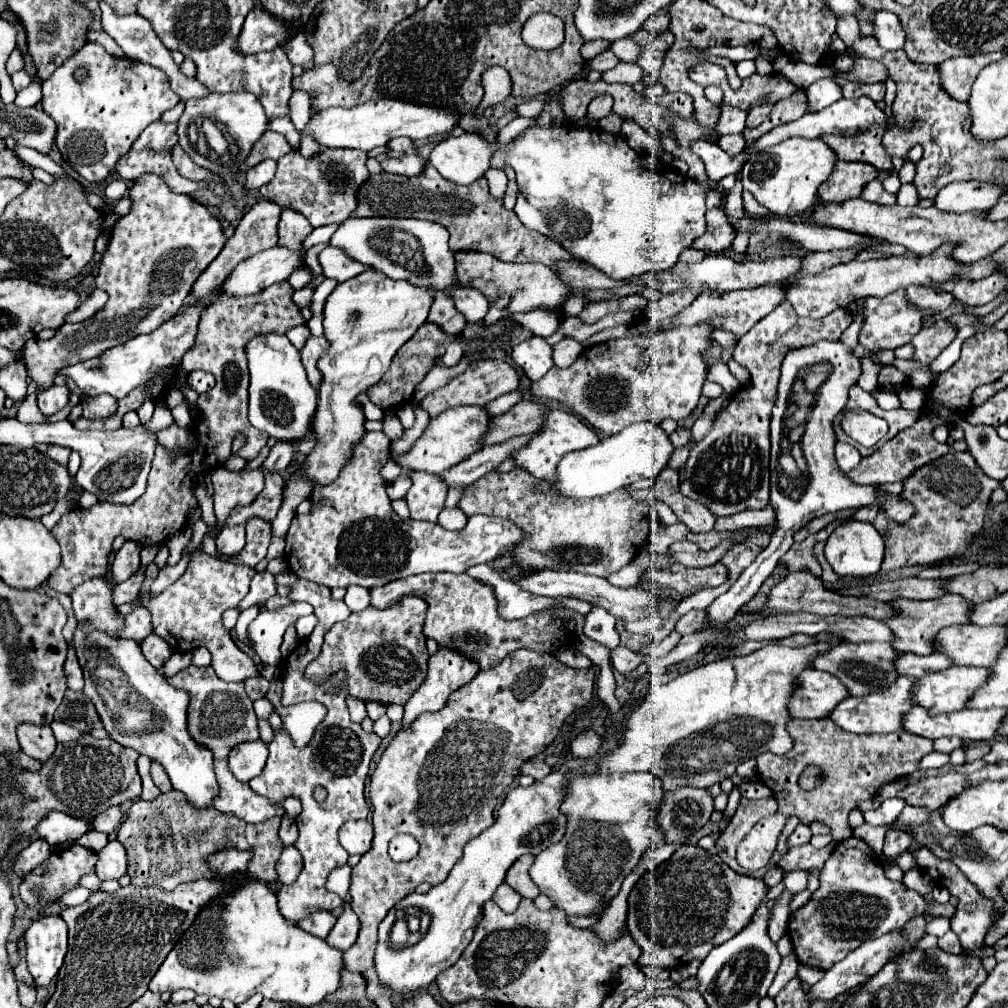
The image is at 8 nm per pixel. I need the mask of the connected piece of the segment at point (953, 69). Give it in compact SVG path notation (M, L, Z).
M986 53L986 55L968 55L944 61L942 65L938 65L944 89L956 101L968 101L972 83L978 77L980 69L992 61L998 61L1000 57L1002 53Z

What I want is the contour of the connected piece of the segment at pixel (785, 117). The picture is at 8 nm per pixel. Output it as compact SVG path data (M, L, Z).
M798 89L798 91L796 91L794 95L790 95L788 99L778 101L778 103L774 105L772 113L768 115L768 119L766 119L762 125L754 127L754 129L746 129L746 131L744 131L744 137L746 137L746 139L748 139L748 137L758 139L758 137L762 137L766 131L778 127L780 123L790 123L790 121L800 119L800 117L804 115L804 109L806 109L806 101L804 101L804 99L806 99L806 91L804 91L804 89Z

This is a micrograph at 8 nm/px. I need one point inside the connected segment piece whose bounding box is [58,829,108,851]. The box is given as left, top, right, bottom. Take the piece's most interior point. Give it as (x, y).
(95, 838)

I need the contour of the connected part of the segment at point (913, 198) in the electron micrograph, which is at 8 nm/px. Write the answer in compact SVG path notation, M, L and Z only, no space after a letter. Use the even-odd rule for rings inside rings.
M913 183L903 184L897 194L897 204L901 206L916 206L919 197Z

